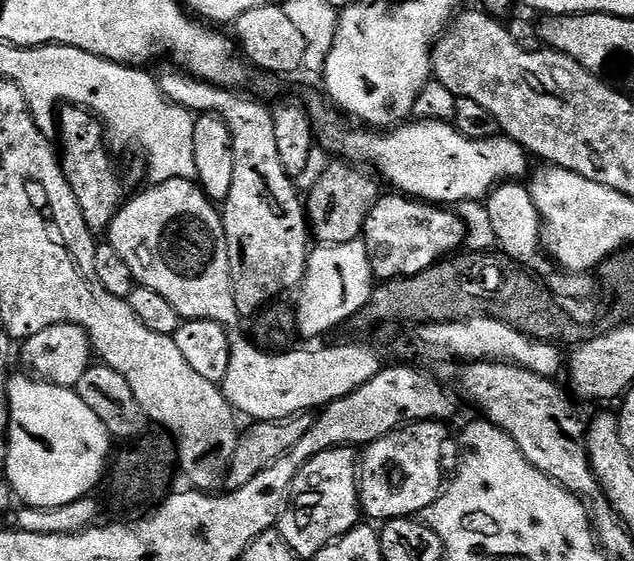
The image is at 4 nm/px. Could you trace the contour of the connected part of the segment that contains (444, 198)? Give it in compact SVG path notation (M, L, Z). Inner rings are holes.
M324 97L321 98L307 102L316 145L338 159L364 164L366 167L374 166L369 168L382 179L385 177L393 185L390 187L394 191L414 200L428 204L480 202L488 199L494 188L501 183L524 179L524 174L530 173L530 155L510 138L498 136L487 140L471 140L460 134L456 126L448 121L417 120L412 123L414 126L402 124L384 132L373 128L358 128Z

